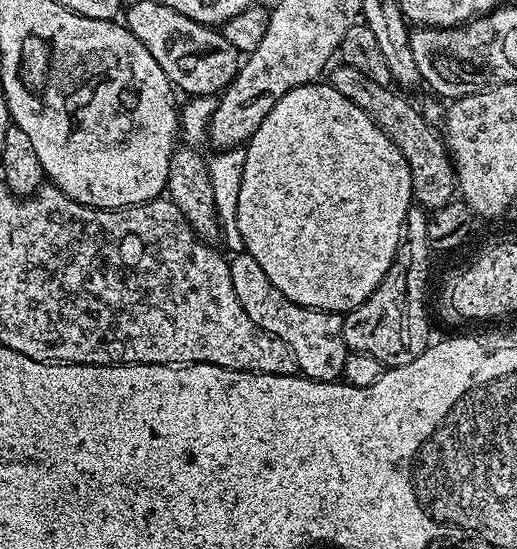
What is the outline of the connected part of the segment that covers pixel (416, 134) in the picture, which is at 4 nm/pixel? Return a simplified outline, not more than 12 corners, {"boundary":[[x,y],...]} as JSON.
{"boundary":[[341,63],[332,88],[398,146],[413,201],[458,196],[443,135],[403,91]]}

